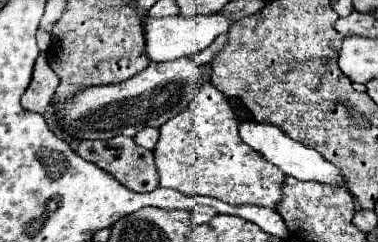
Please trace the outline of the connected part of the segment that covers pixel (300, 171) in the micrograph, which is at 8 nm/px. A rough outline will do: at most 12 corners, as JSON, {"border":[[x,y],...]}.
{"border":[[242,122],[240,136],[286,176],[346,188],[316,150],[272,124]]}

